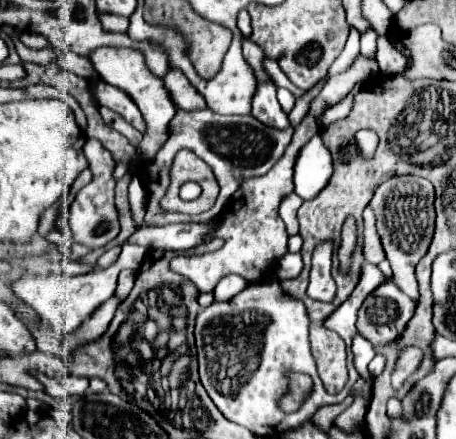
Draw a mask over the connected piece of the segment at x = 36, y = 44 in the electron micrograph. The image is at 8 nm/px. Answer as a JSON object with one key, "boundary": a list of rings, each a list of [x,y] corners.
{"boundary":[[[20,34],[20,42],[22,42],[24,46],[28,46],[28,48],[36,48],[36,50],[48,48],[48,40],[44,40],[44,38],[38,36],[38,34]]]}

